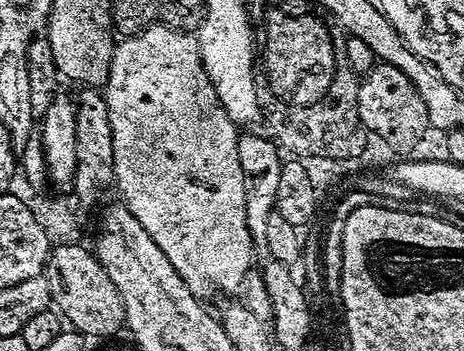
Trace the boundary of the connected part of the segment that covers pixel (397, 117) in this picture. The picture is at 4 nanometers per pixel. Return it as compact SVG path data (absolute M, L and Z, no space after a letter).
M379 61L358 82L357 108L362 128L370 136L378 135L393 151L411 153L419 137L423 137L431 126L427 105L423 105L419 89L415 89L411 77L407 77L403 69L395 69L390 63Z

